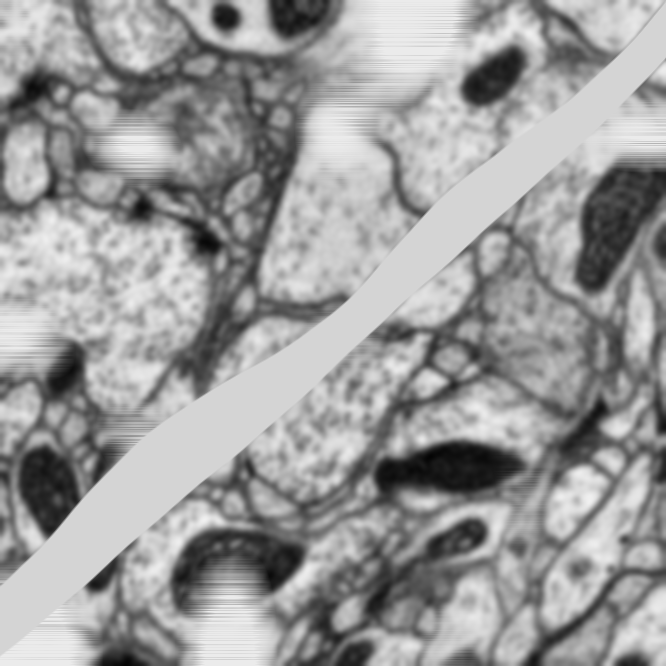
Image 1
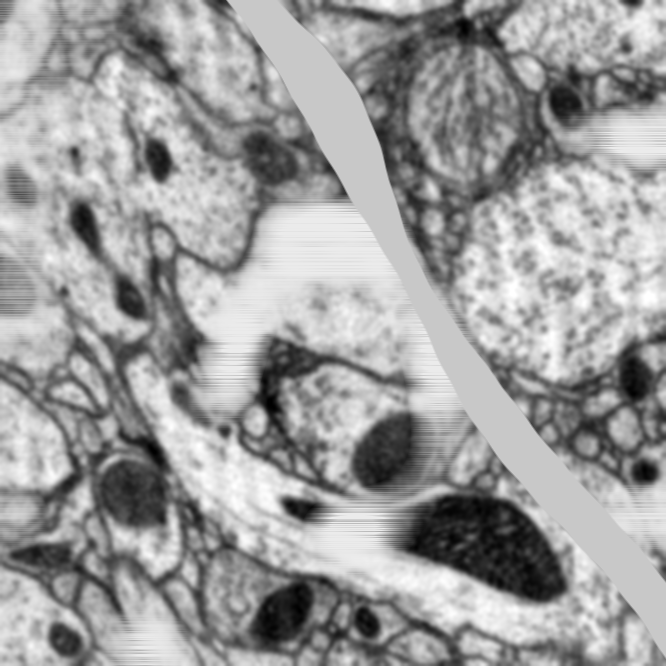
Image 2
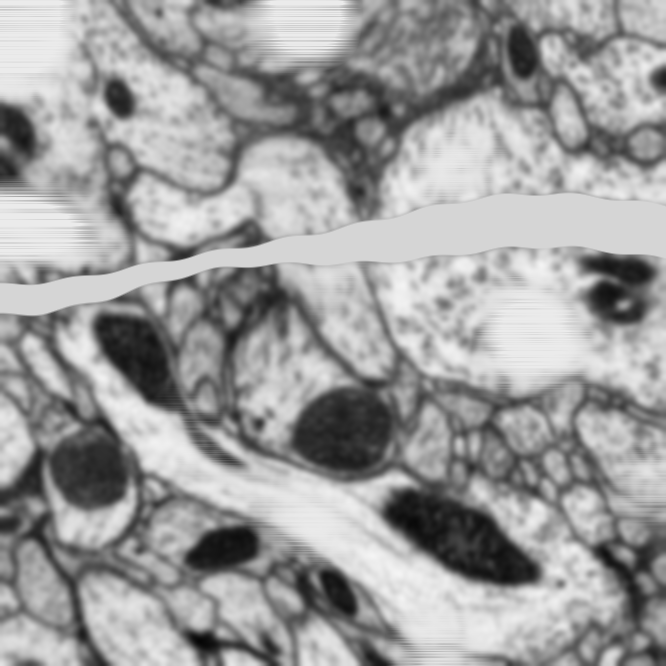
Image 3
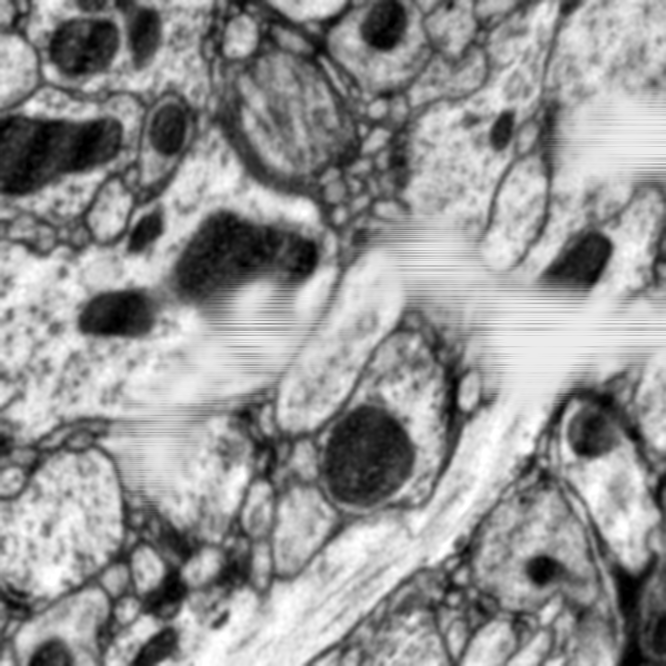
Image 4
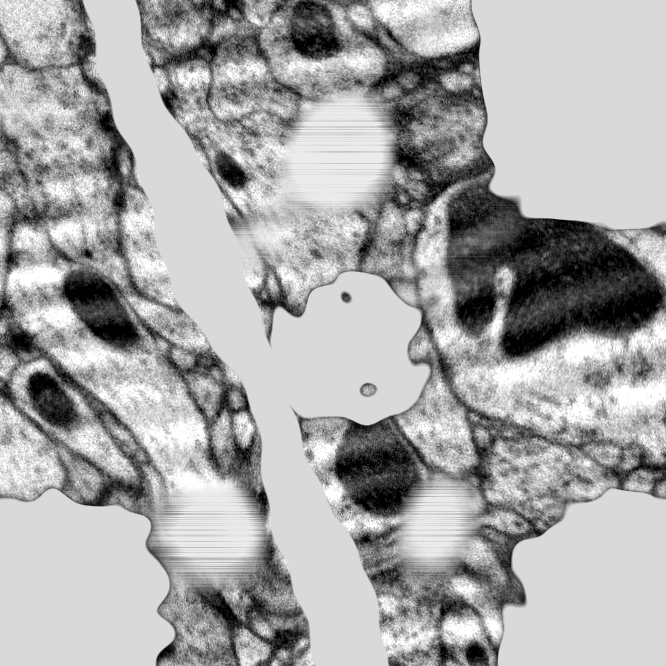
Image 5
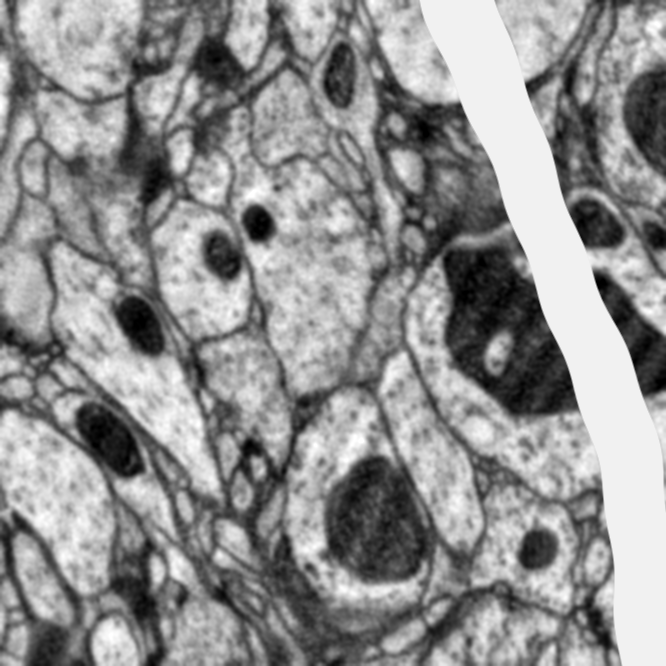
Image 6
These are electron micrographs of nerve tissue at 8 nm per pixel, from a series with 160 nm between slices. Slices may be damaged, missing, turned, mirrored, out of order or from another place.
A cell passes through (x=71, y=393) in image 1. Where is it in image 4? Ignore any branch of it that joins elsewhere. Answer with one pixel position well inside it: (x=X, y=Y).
(x=119, y=442)

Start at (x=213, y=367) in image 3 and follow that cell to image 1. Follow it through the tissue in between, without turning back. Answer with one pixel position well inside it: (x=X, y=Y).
(x=444, y=359)

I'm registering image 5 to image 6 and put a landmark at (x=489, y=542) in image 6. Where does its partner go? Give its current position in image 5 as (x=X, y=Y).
(x=502, y=485)

